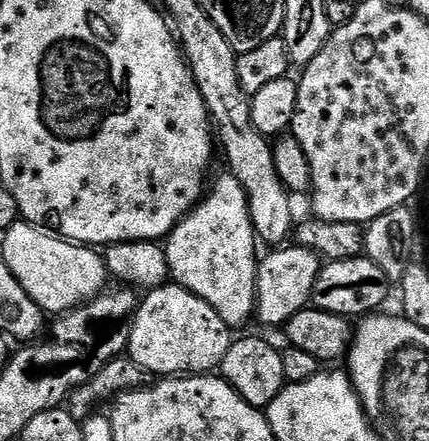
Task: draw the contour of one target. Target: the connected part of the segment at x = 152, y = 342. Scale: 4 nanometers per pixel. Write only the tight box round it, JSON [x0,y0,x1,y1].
[127,284,231,376]

